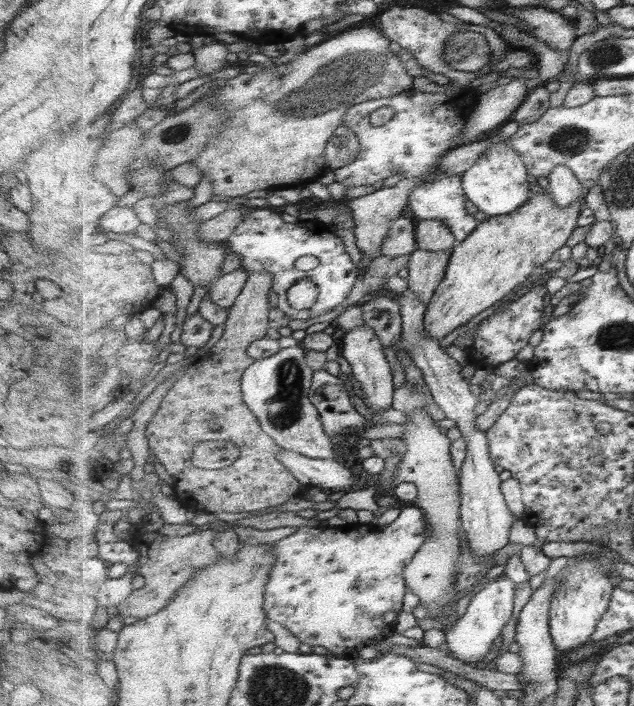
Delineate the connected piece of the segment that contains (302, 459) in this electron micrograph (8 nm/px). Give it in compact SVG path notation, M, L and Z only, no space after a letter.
M283 449L278 454L278 459L282 461L283 464L287 465L287 468L291 469L291 472L294 473L295 478L302 482L303 485L315 486L317 489L326 490L343 490L349 492L355 484L355 476L349 468L345 468L344 462L337 461L335 459L312 459L304 454Z

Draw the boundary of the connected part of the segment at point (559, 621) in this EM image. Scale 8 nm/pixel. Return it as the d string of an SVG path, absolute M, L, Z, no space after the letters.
M574 558L561 572L565 579L555 589L551 603L550 634L560 653L573 652L593 641L599 622L610 608L610 600L615 592L614 576L605 573L599 563L593 560Z

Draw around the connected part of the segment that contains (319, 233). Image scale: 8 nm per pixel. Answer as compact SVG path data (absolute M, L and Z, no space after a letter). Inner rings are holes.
M247 206L235 207L243 214L241 223L233 236L225 242L226 246L241 258L241 268L249 274L257 271L267 271L274 278L272 290L279 296L277 307L292 320L309 320L326 315L345 302L358 282L360 272L355 262L349 258L345 242L341 236L333 234L331 227L324 227L324 223L317 219L311 221L297 221L281 224L281 214L273 212L268 207L251 208ZM301 256L315 256L318 265L308 271L295 268L295 260ZM301 279L311 279L320 288L318 301L307 310L297 310L288 301L288 290Z

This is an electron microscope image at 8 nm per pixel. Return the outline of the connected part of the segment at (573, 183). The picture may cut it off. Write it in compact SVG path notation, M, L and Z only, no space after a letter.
M560 164L548 176L548 192L554 196L555 203L559 207L571 207L573 203L579 201L579 198L585 198L590 189L588 189L577 175L564 164Z

